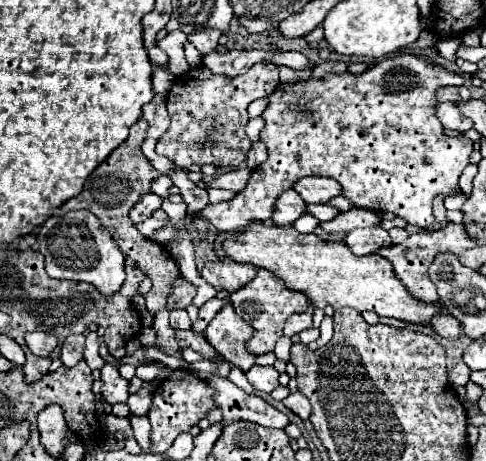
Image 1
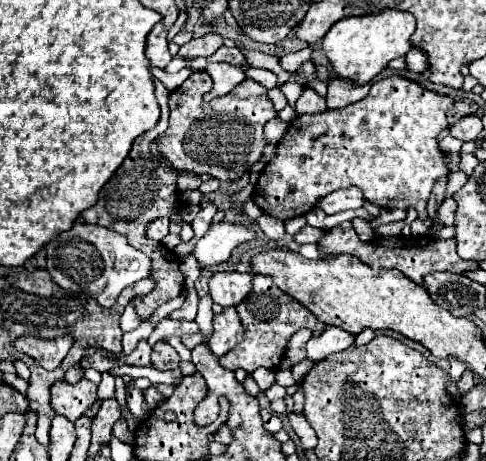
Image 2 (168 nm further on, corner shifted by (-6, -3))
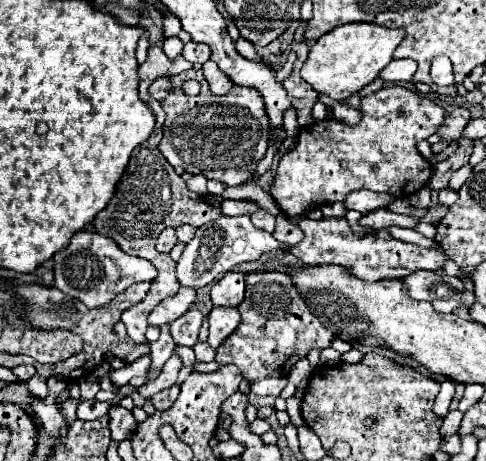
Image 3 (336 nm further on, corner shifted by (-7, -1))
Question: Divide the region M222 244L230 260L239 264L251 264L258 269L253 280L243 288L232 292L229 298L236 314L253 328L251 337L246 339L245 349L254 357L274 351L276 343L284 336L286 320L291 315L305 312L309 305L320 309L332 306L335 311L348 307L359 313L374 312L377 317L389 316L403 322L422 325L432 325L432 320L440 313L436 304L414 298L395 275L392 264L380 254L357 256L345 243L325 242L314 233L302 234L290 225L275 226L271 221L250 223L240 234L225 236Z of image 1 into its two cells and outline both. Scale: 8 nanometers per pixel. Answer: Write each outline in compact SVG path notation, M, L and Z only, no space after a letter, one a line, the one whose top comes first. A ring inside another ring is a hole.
M271 221L250 223L245 231L240 232L240 234L225 236L222 244L230 260L239 264L251 264L254 268L274 272L283 280L288 290L305 294L310 305L314 308L324 309L326 306L332 306L336 311L348 307L359 313L374 312L377 317L389 316L389 318L397 318L397 320L403 322L422 325L432 325L432 320L440 313L436 304L414 298L395 275L392 264L380 254L357 256L351 252L349 246L346 246L345 243L325 242L314 233L302 234L290 225L275 226Z
M258 269L253 280L232 292L229 299L236 314L253 328L251 337L246 339L245 349L254 357L274 351L276 343L284 336L286 320L291 315L305 312L310 305L305 294L288 290L279 276L266 269Z

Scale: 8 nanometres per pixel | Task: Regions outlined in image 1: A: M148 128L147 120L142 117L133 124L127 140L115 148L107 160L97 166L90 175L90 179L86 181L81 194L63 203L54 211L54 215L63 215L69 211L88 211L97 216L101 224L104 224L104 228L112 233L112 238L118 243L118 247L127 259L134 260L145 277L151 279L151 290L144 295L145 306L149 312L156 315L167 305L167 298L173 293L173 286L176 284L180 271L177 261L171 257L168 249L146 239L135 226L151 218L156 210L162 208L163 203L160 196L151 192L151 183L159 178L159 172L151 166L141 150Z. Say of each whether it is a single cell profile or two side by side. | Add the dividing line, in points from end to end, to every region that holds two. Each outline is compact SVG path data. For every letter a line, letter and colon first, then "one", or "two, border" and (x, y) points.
A: two, border (150, 192), (128, 212), (130, 219), (135, 224)

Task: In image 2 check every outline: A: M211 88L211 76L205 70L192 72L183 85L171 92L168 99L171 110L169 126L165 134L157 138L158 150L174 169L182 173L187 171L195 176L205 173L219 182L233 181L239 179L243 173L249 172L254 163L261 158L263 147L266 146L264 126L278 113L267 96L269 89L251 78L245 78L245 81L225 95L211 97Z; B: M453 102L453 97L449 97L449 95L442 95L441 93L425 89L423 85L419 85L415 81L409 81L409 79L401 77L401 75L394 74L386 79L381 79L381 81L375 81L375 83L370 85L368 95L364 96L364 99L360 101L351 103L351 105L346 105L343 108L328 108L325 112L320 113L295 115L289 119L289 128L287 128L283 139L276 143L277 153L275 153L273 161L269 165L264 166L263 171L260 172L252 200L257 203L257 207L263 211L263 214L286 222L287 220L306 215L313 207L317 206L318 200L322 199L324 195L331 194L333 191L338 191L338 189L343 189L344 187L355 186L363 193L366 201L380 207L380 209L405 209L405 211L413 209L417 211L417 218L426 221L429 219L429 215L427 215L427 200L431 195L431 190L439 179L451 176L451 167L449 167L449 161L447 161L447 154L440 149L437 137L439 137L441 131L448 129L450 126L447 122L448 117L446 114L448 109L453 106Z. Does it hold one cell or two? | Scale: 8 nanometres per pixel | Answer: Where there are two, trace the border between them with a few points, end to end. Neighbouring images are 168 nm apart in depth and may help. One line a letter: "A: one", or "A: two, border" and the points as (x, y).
A: one
B: one

